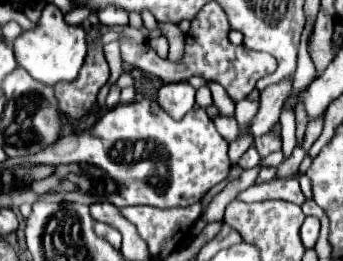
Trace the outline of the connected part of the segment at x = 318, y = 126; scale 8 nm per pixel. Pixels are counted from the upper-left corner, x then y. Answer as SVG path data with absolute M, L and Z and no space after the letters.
M324 113L322 117L311 119L306 127L306 137L304 137L304 149L308 151L310 145L320 137L324 125Z

